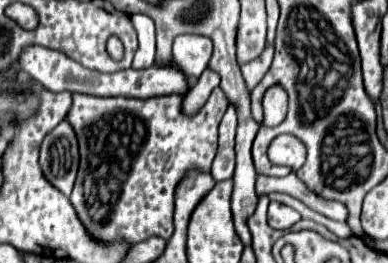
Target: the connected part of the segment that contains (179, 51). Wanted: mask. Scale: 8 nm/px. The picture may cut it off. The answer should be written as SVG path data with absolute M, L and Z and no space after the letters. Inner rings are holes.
M178 35L174 39L174 57L180 61L184 73L190 75L192 85L208 67L212 51L212 39L204 35Z

